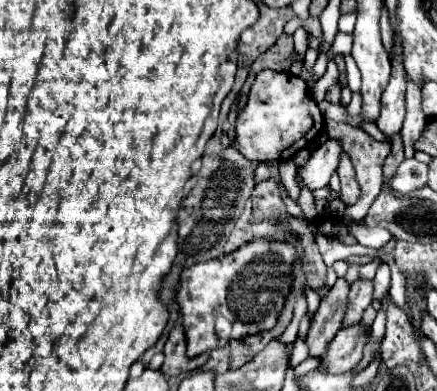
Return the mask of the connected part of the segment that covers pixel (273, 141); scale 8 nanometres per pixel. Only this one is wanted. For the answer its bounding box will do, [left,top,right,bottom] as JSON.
[237,70,325,162]

